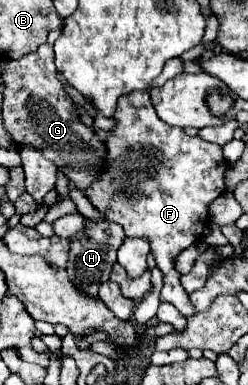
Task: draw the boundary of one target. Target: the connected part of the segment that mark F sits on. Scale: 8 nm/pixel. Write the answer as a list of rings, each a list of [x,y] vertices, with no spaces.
[[[132,91],[118,99],[114,113],[116,127],[106,143],[106,163],[94,179],[94,187],[84,193],[106,221],[120,223],[126,237],[146,237],[152,245],[156,265],[164,273],[160,301],[174,305],[186,319],[194,315],[194,305],[180,285],[180,273],[174,271],[174,259],[186,247],[200,239],[208,205],[224,193],[224,173],[228,163],[222,147],[190,137],[180,127],[170,127],[156,115],[148,91]]]

